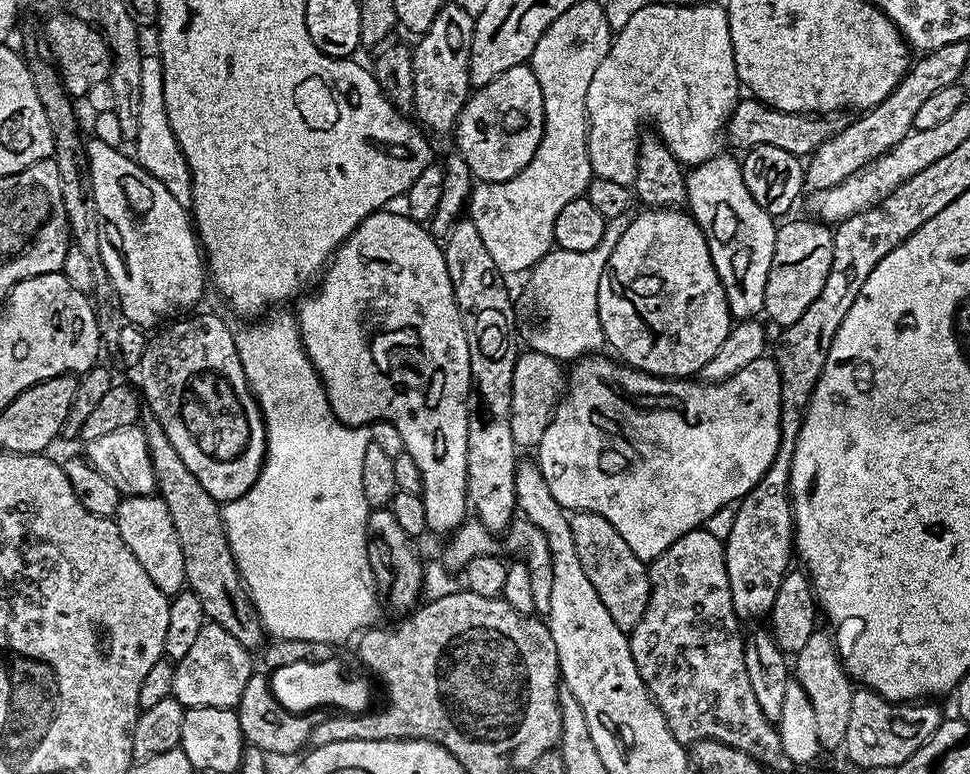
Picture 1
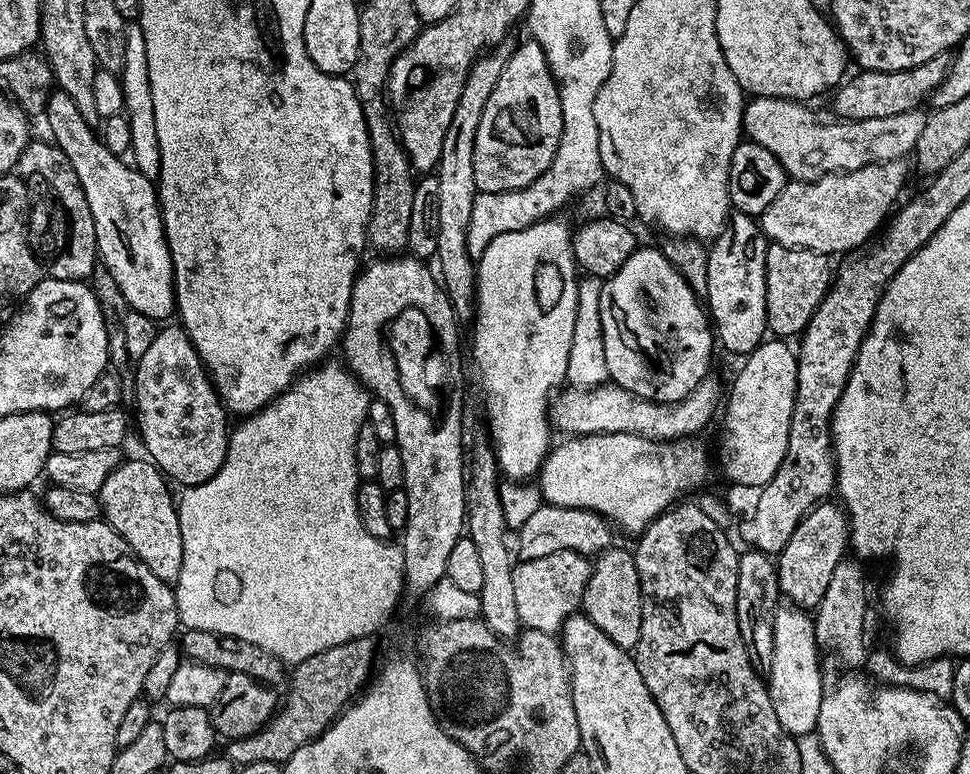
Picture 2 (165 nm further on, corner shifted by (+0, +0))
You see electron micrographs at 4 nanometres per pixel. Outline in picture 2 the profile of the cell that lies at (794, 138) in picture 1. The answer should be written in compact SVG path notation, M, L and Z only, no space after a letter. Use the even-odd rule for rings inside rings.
M948 52L938 54L934 58L930 58L930 62L926 62L922 66L914 66L910 70L894 70L893 72L883 72L882 70L874 70L866 72L857 71L857 76L849 75L831 93L832 108L837 117L841 120L865 120L866 118L890 118L894 114L906 114L906 110L914 110L920 108L921 105L931 97L938 85L948 77L948 71L952 69L952 56Z

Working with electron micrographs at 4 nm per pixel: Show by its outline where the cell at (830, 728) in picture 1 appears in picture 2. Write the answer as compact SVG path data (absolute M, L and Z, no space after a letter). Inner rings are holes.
M845 558L834 566L830 586L822 594L822 602L814 610L816 643L825 653L833 652L848 670L856 670L866 660L864 652L864 615L868 612L868 592L864 589L865 565L856 558Z

